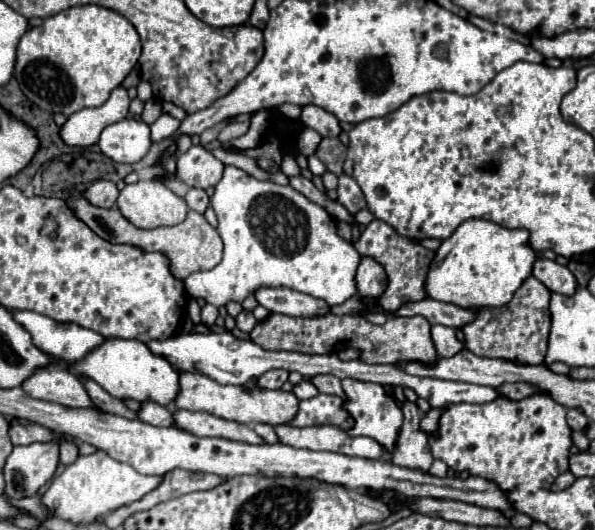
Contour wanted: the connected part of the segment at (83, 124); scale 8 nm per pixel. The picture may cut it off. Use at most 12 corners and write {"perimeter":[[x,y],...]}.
{"perimeter":[[125,87],[105,105],[69,115],[61,139],[91,147],[107,125],[129,117]]}

